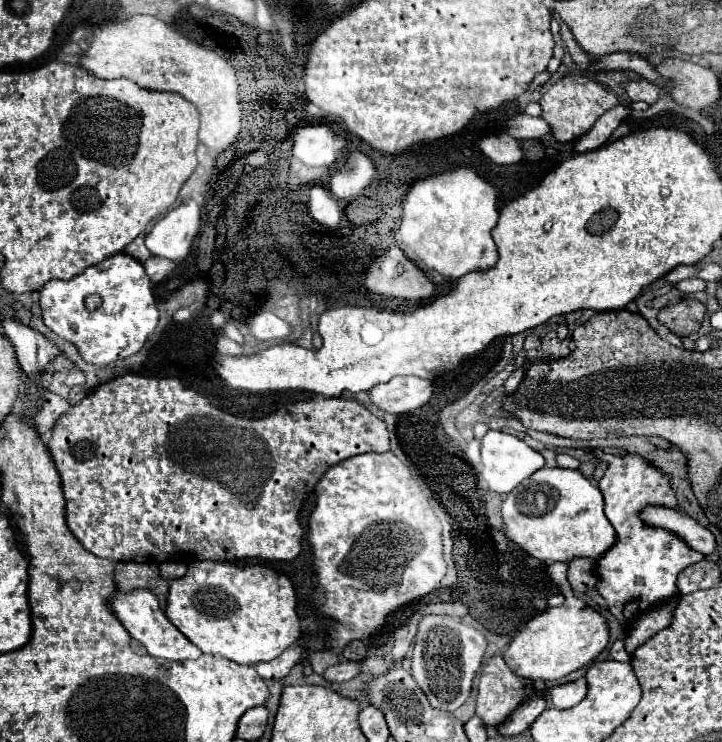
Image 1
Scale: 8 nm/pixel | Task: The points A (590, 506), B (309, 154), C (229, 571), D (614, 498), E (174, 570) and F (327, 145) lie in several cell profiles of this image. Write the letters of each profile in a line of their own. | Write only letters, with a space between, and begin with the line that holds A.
A
B F
C
D
E

